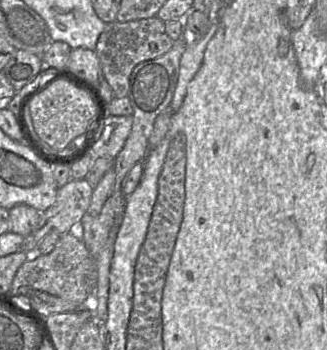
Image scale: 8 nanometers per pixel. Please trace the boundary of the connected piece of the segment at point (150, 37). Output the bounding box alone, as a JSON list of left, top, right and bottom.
[95,16,173,98]

